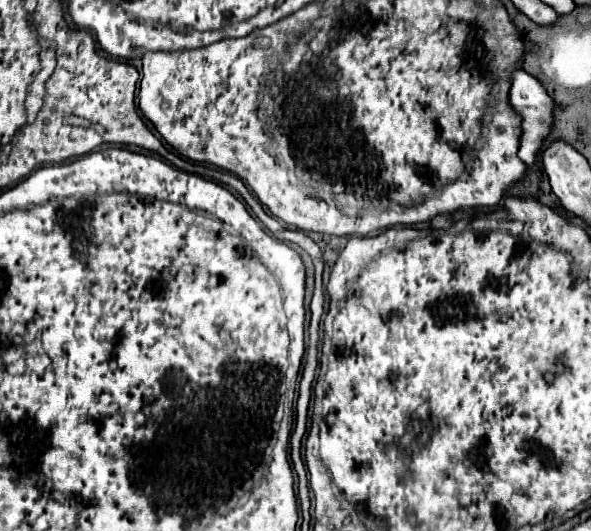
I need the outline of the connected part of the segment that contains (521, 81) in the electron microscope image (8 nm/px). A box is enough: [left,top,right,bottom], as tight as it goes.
[510,69,554,165]

